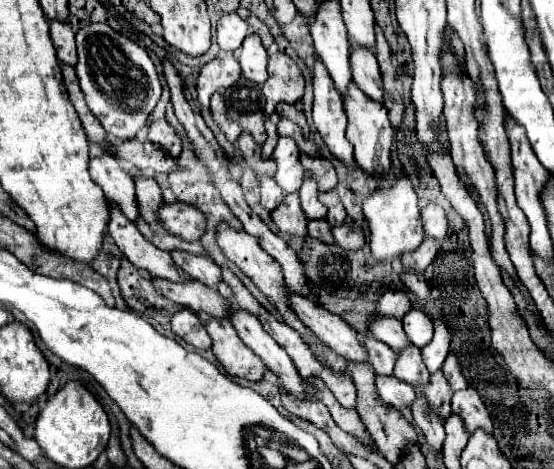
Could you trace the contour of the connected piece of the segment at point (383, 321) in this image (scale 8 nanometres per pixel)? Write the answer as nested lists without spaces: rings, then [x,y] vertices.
[[[375,316],[369,322],[369,330],[375,338],[379,338],[381,342],[385,342],[389,348],[393,348],[395,352],[401,352],[405,348],[411,346],[401,322],[397,318],[379,318]]]

